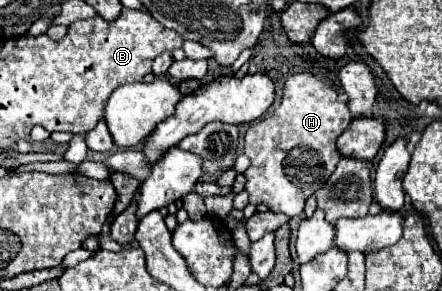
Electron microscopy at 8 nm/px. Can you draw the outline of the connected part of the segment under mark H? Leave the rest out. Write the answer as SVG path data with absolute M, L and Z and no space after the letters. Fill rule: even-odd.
M311 73L289 75L279 107L245 133L245 155L251 159L251 167L245 171L249 201L253 205L265 203L273 213L301 215L307 197L323 187L341 161L335 141L351 119L347 103L339 99L333 87Z

